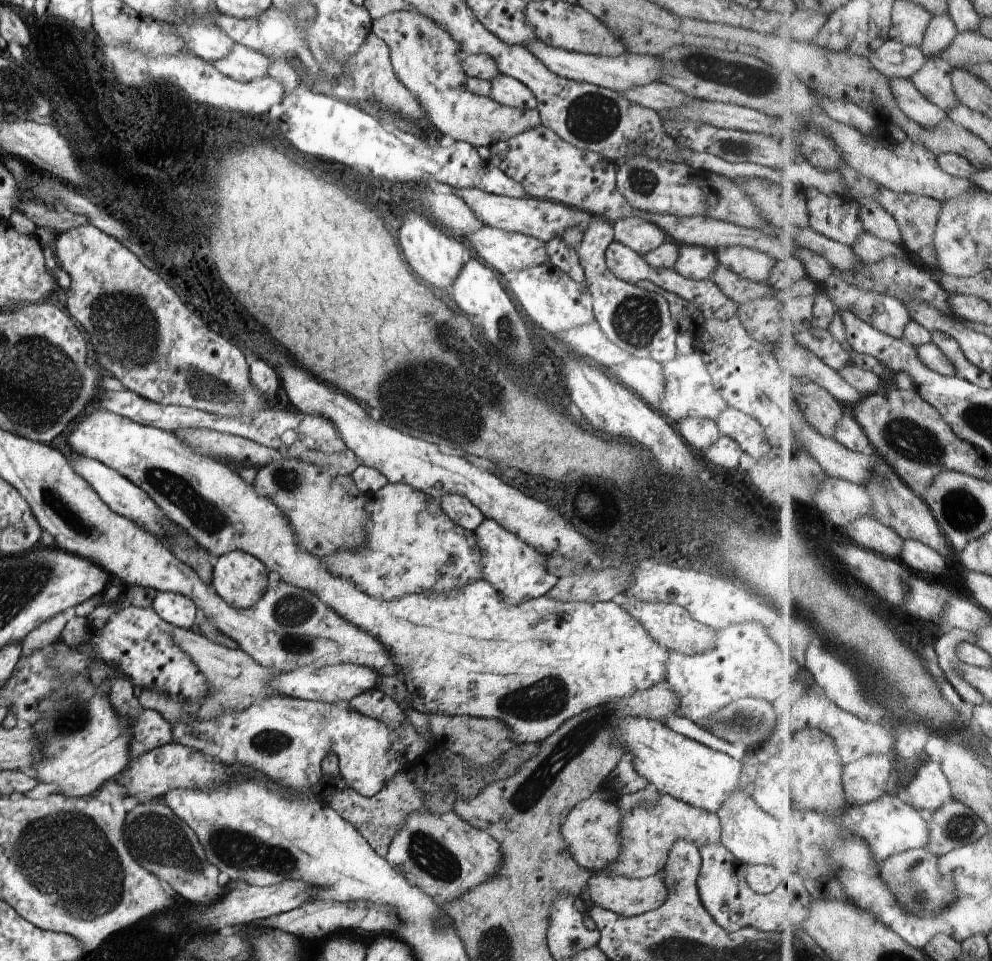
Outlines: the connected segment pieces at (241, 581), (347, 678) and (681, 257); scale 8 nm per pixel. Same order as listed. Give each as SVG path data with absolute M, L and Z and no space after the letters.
M244 551L214 560L212 572L216 594L235 609L253 607L260 600L270 573L261 560Z
M340 663L323 667L308 665L295 668L294 671L281 672L277 677L273 677L267 685L277 690L282 696L306 699L307 701L336 703L338 700L349 701L364 691L376 688L377 678L378 673L366 665L353 665L350 663Z
M680 244L676 269L682 276L694 280L710 279L718 266L715 252L698 245Z

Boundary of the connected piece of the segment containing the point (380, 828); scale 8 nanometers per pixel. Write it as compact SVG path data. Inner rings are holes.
M406 764L395 775L387 780L387 783L371 797L365 797L354 789L337 791L328 798L328 805L332 807L344 820L352 823L356 830L368 841L372 850L377 855L385 857L389 851L390 843L396 833L405 824L405 819L410 812L421 810L428 811L424 806L425 794L415 785L415 782L407 775Z

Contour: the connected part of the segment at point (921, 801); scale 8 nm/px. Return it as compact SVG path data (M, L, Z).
M927 759L908 786L910 804L928 815L954 801L954 789L943 763Z

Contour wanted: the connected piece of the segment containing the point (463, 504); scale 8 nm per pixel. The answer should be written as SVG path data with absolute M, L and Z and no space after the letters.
M444 495L440 498L442 510L457 524L468 531L480 526L485 516L466 497Z

